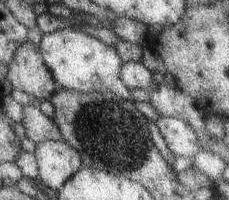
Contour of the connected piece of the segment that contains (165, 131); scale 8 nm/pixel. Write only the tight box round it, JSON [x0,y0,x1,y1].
[155,116,199,158]

